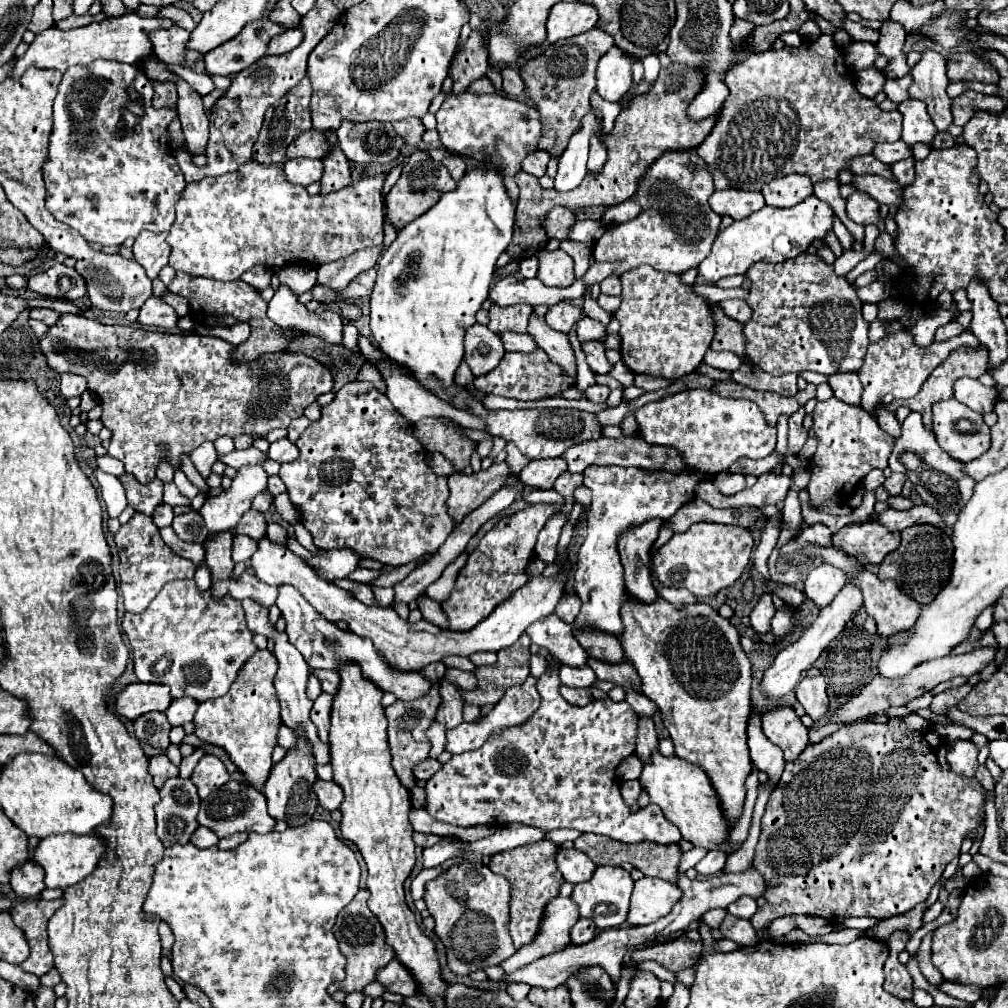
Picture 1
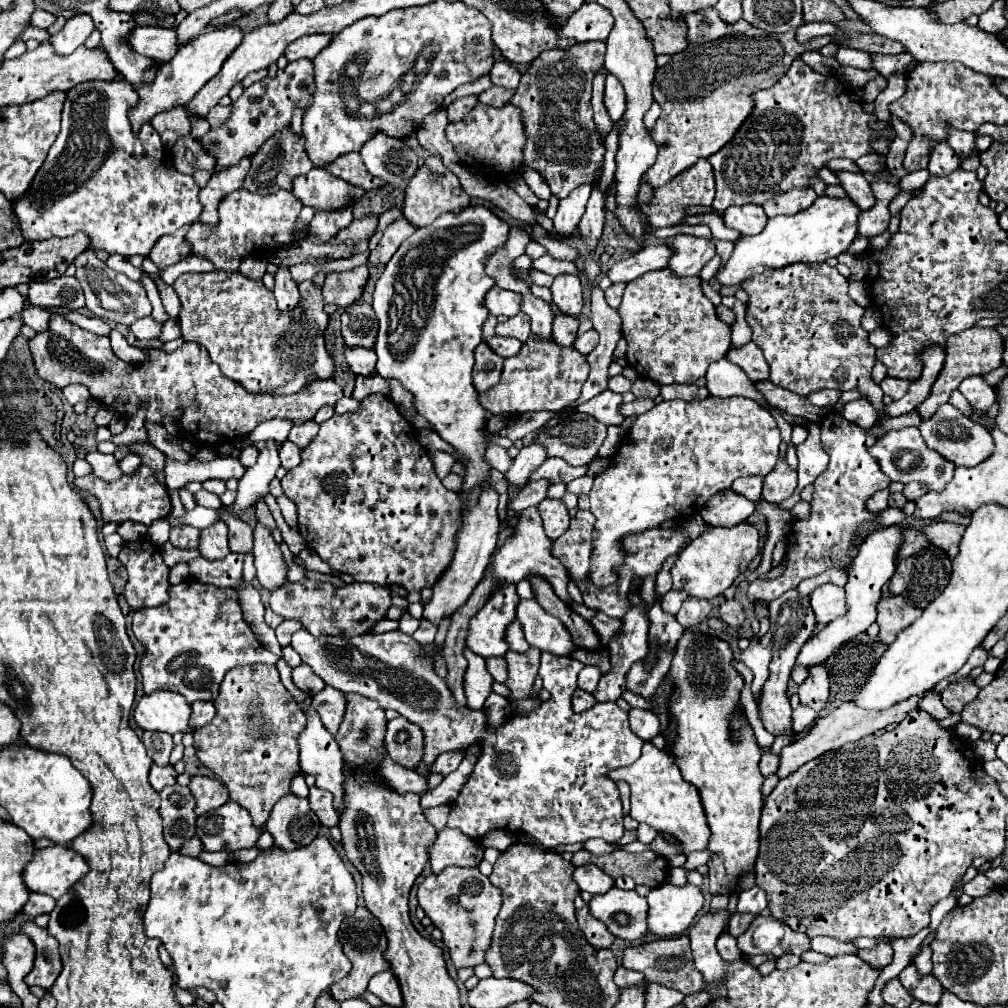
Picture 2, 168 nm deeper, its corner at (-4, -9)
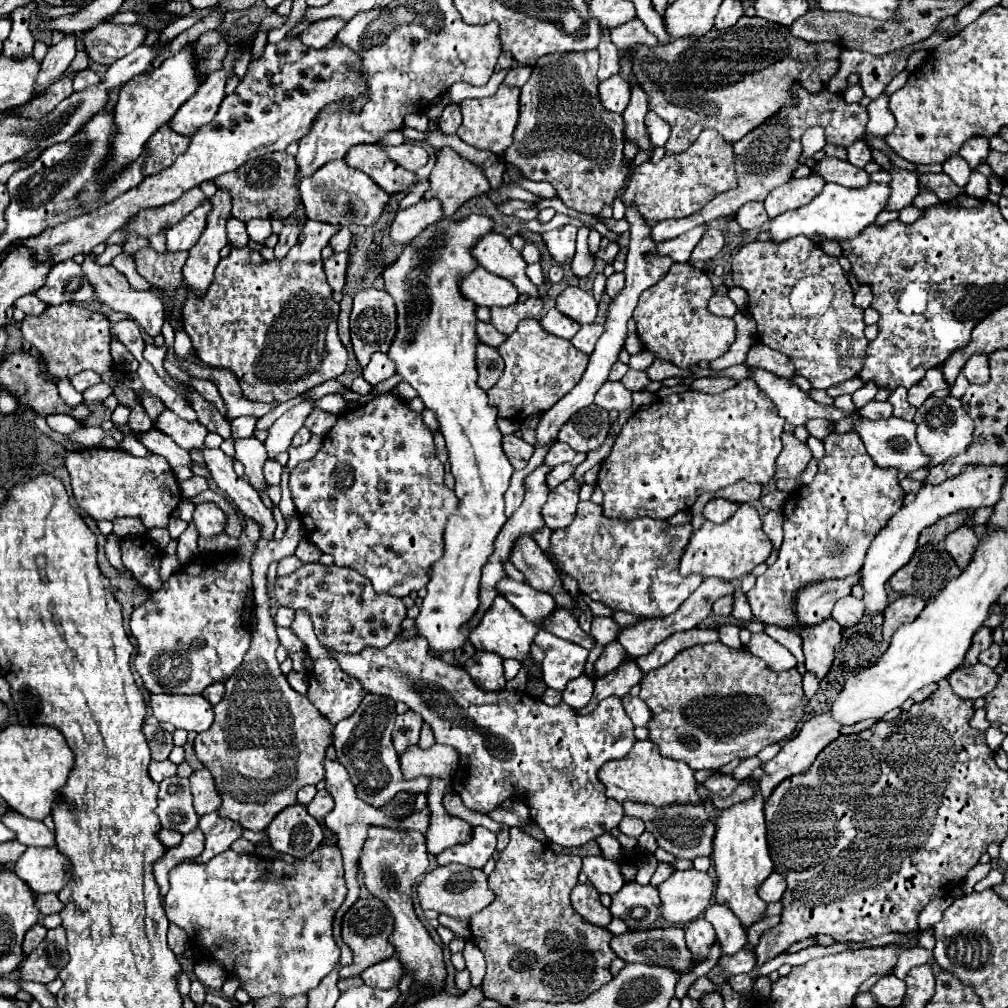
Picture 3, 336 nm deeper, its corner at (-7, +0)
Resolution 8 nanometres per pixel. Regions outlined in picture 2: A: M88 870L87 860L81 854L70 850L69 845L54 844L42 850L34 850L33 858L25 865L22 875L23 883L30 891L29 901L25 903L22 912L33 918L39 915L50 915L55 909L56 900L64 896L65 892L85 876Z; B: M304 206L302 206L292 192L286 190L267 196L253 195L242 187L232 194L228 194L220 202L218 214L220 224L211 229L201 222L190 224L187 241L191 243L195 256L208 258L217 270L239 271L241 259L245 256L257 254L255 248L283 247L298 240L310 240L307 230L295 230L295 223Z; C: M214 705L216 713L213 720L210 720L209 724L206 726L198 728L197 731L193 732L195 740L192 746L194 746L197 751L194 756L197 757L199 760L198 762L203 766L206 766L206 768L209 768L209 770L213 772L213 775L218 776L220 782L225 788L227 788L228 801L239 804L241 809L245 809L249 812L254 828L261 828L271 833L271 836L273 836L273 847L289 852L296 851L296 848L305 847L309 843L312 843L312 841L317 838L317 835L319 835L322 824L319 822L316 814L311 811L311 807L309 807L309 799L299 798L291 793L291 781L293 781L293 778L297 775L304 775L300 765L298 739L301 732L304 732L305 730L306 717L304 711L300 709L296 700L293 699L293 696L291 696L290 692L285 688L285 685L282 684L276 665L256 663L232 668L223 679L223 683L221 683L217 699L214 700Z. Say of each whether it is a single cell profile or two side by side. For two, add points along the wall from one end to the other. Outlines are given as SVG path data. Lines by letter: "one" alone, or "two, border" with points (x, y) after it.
A: two, border (30, 892), (45, 893), (55, 901)
B: one
C: two, border (290, 793), (282, 797), (271, 809), (264, 823), (264, 828)

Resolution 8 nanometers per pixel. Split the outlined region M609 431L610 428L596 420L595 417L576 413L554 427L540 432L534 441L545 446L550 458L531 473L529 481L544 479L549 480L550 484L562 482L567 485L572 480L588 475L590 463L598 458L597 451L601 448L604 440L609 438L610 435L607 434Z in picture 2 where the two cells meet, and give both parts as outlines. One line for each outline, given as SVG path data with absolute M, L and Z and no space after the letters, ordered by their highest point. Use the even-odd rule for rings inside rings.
M576 413L540 432L534 441L545 446L549 457L558 457L571 466L582 466L598 458L597 451L609 438L609 431L595 417Z
M550 457L531 473L529 481L544 479L549 480L550 484L562 482L567 485L572 480L588 475L589 466L590 464L571 466L571 464L565 463L565 460L558 459L558 457Z

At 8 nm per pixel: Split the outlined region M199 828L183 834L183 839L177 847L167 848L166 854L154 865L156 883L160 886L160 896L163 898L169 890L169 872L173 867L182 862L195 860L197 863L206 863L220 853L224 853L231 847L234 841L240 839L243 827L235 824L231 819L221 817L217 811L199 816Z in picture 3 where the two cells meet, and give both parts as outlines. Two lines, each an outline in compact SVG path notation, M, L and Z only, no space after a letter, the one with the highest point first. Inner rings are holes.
M217 811L199 816L198 826L205 837L205 849L195 860L197 863L206 863L224 853L243 833L243 827L231 819L221 817Z
M199 828L183 834L183 839L177 847L167 848L166 854L154 865L156 883L160 886L160 896L163 898L169 890L169 872L182 862L196 860L205 849L205 837Z

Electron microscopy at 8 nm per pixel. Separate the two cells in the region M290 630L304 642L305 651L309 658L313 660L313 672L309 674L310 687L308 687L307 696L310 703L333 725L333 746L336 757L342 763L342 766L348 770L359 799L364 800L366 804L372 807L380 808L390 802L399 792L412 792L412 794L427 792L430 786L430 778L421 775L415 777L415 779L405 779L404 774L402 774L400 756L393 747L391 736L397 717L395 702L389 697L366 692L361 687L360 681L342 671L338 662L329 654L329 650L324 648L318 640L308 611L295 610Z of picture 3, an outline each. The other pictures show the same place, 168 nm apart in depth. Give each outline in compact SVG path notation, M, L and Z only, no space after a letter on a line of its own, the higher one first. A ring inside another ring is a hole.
M295 610L290 630L304 642L305 651L308 653L309 658L313 660L313 672L309 674L308 699L330 721L330 724L336 726L339 721L354 714L354 711L360 706L361 699L367 692L361 687L360 681L342 671L338 662L329 654L329 650L321 645L316 632L314 632L314 626L309 618L308 611Z
M367 692L361 699L360 706L354 711L354 714L339 721L336 726L333 726L333 746L338 761L348 770L359 799L364 800L366 804L375 808L383 807L383 805L390 802L399 792L420 794L421 792L427 792L430 786L430 778L425 775L415 777L415 779L405 779L404 774L402 774L400 756L393 747L391 736L397 717L396 707L394 705L395 702L389 697Z

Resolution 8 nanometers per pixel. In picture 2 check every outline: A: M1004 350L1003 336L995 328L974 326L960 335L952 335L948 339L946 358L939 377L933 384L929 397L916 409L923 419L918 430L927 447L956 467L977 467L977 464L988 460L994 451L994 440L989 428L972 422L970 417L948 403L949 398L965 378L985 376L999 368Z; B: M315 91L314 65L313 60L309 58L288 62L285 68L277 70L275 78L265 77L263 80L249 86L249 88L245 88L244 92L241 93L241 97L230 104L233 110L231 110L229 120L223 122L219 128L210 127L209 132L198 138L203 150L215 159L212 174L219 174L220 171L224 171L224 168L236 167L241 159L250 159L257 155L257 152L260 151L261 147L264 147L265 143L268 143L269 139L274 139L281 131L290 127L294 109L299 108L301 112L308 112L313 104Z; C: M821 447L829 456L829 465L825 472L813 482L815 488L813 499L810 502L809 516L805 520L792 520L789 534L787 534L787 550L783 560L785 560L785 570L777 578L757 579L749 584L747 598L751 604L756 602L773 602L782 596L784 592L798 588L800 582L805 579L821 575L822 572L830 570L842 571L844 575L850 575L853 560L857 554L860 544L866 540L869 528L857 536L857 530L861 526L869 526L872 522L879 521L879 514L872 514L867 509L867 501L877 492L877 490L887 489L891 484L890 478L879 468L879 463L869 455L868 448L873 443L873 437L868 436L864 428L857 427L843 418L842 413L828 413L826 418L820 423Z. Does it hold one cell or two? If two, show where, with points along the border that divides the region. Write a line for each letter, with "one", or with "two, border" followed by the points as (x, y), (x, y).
A: two, border (947, 403), (943, 403), (927, 419), (923, 420)
B: one
C: one

